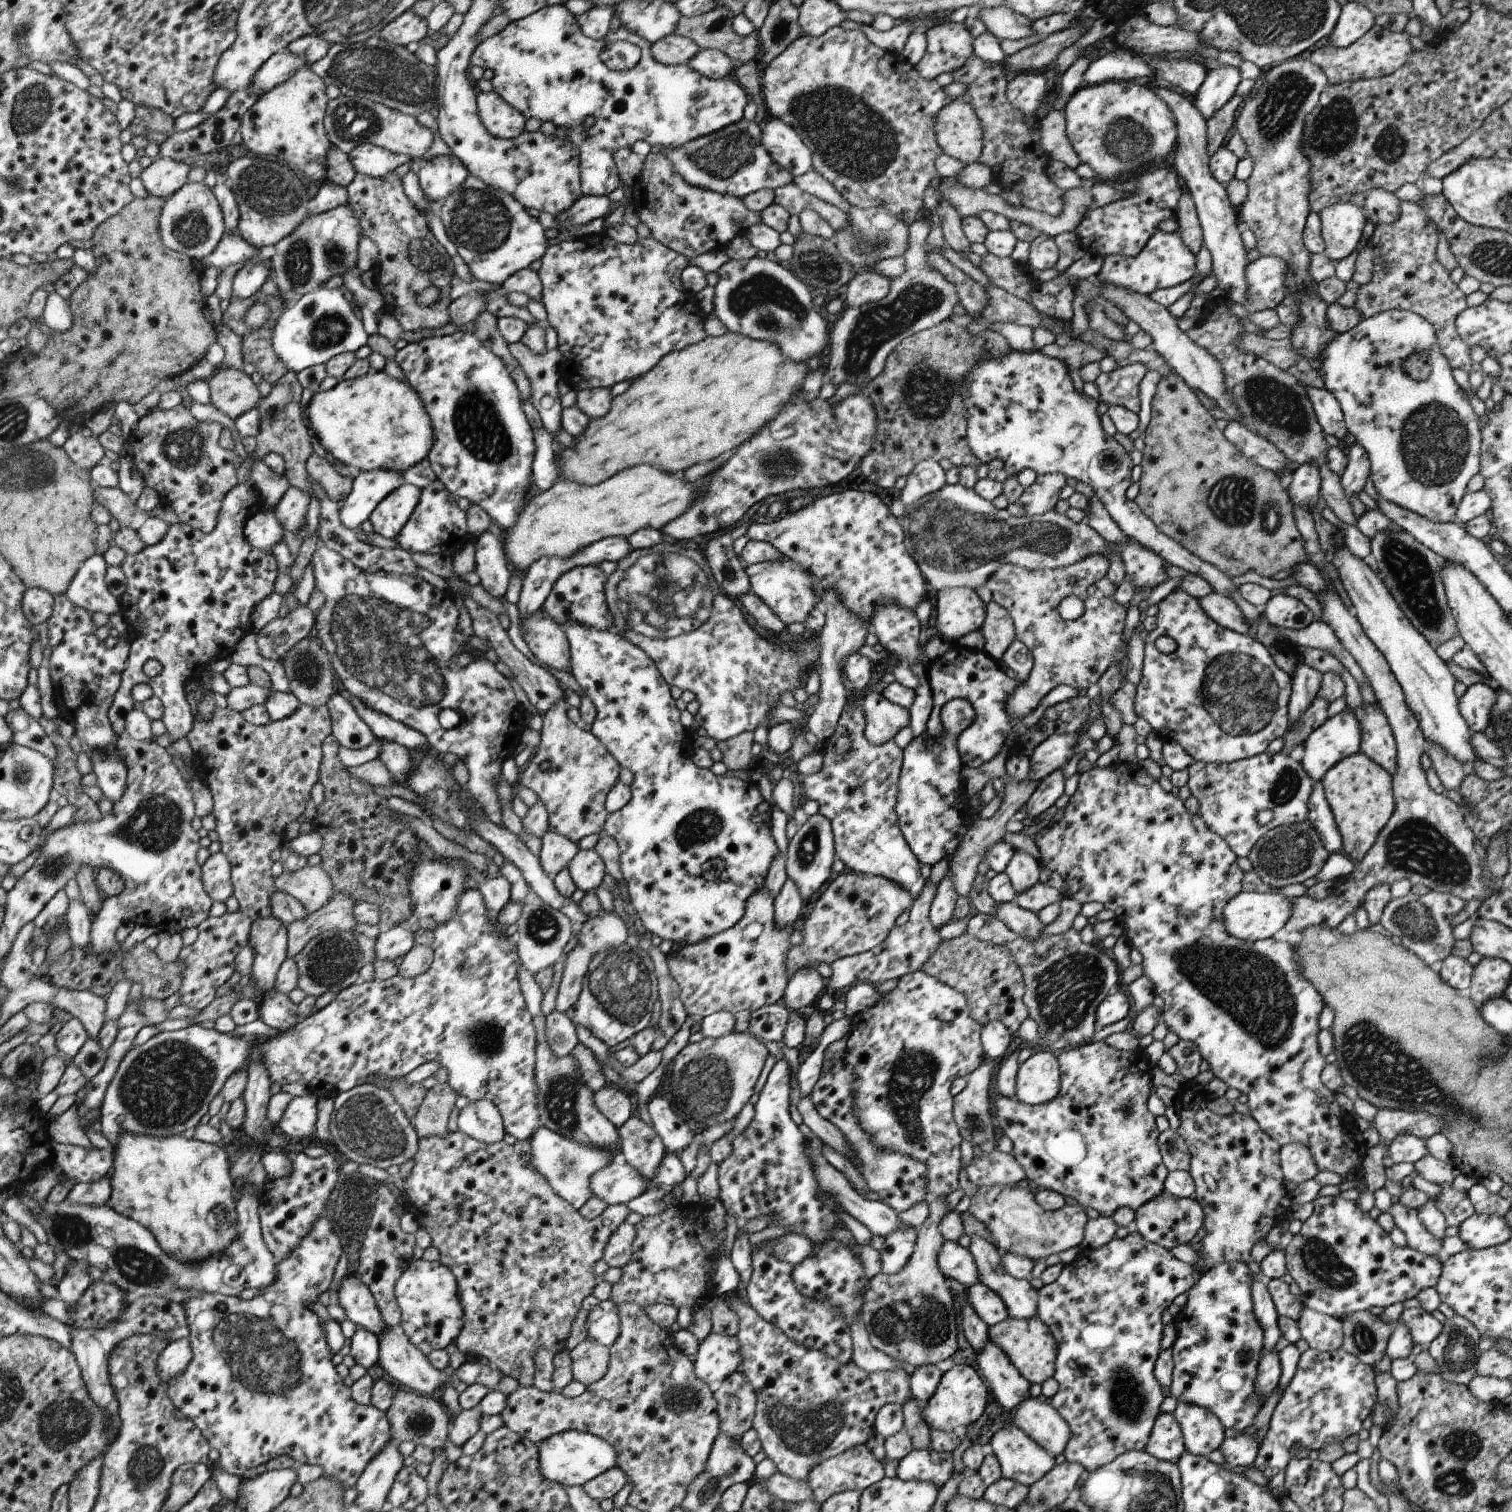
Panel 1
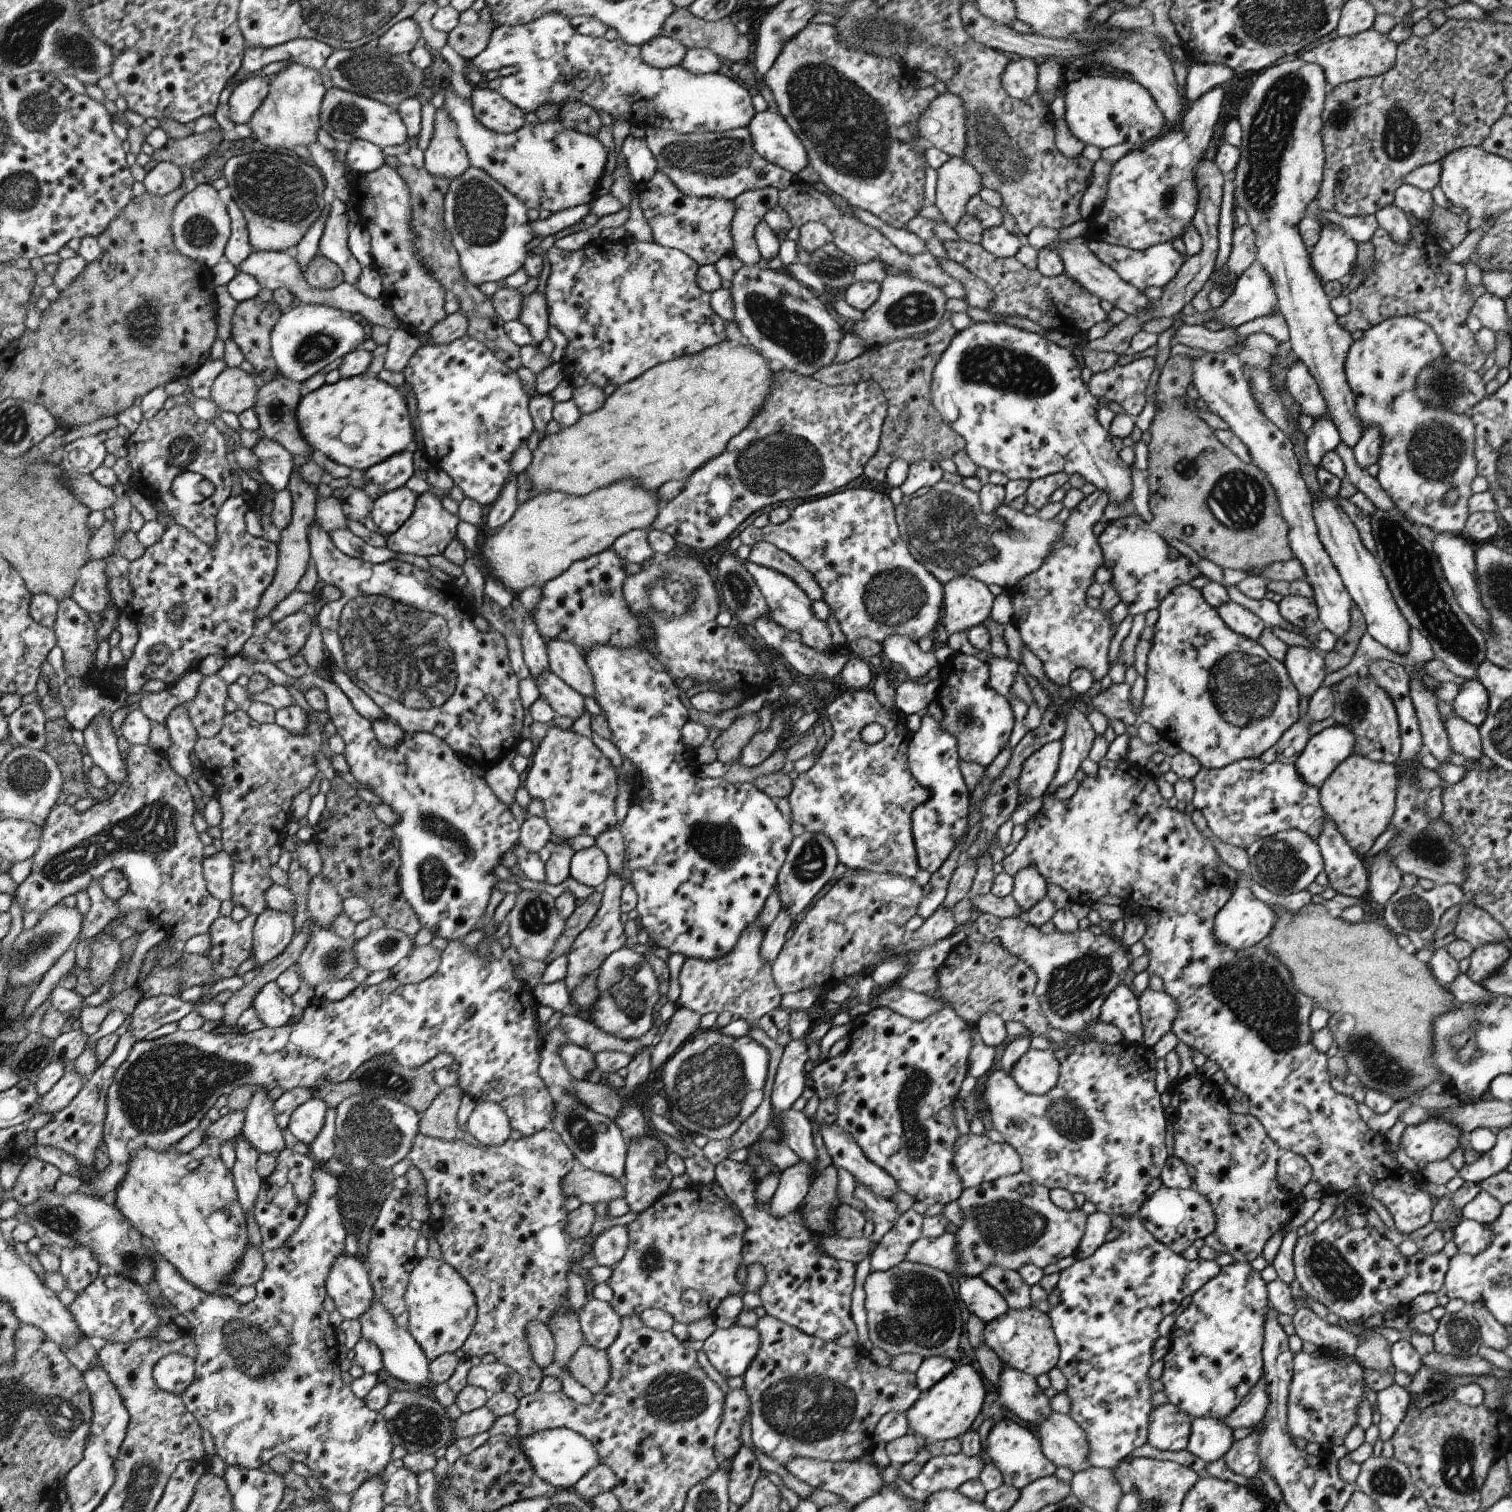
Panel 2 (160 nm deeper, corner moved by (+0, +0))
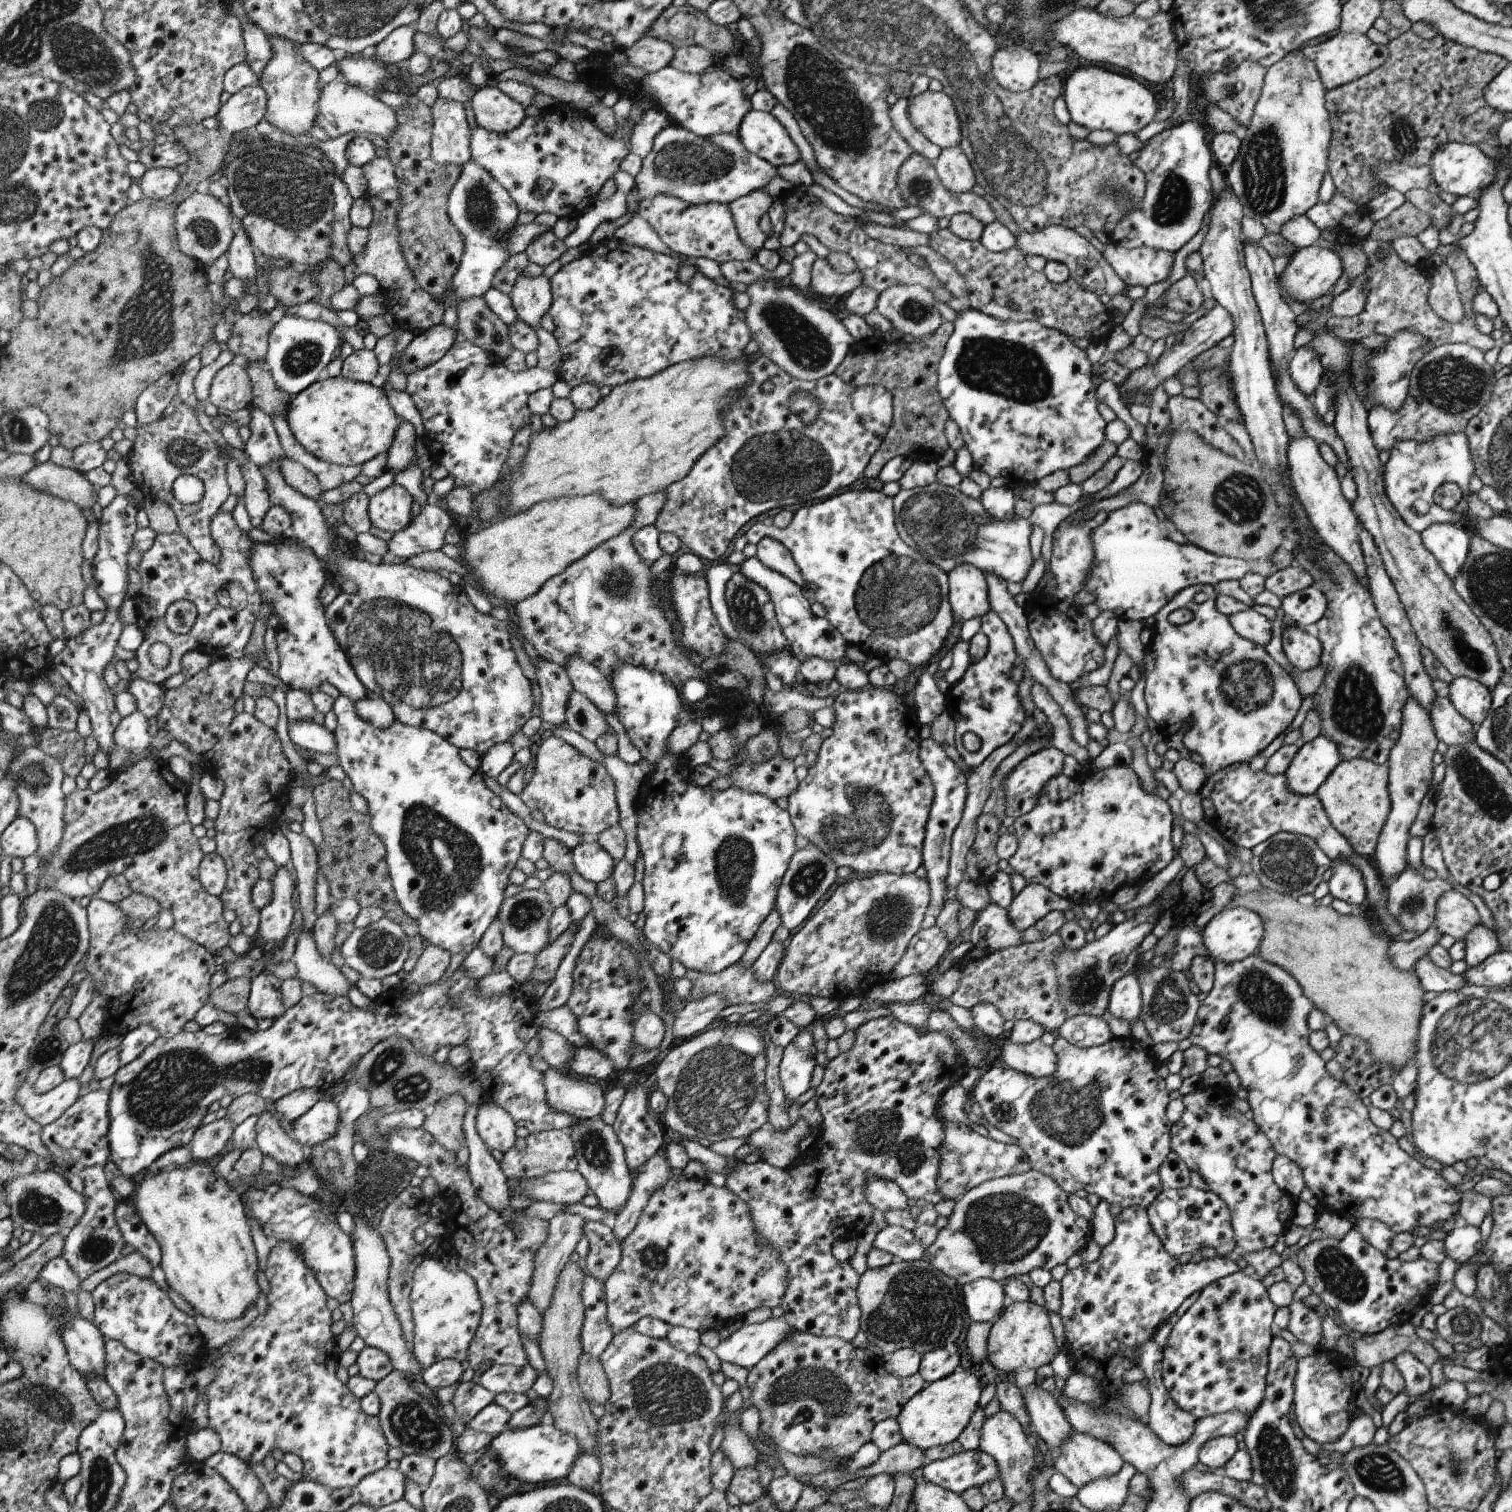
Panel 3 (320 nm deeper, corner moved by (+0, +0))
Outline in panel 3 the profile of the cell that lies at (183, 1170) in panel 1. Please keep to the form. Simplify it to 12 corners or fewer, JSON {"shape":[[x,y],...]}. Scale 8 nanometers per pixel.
{"shape":[[198,1160],[144,1177],[136,1214],[196,1314],[258,1300],[241,1193]]}

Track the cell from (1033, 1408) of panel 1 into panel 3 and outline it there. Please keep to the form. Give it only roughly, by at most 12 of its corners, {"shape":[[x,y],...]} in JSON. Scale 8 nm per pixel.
{"shape":[[1076,1433],[1050,1450],[1051,1468],[1078,1489],[1116,1474],[1124,1458],[1110,1444]]}

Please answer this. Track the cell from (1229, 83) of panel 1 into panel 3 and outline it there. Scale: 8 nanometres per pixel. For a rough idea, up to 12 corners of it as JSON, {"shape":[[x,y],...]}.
{"shape":[[1188,117],[1130,154],[1140,206],[1112,228],[1127,250],[1175,254],[1213,200],[1207,126]]}

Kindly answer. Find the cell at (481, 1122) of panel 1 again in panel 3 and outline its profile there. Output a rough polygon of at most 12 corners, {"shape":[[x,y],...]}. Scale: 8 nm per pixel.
{"shape":[[495,1103],[478,1106],[476,1132],[490,1150],[506,1153],[516,1124]]}

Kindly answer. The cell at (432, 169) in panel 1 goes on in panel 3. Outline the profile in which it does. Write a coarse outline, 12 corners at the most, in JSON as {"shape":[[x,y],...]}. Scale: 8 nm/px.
{"shape":[[438,98],[432,158],[440,166],[471,160],[464,105]]}

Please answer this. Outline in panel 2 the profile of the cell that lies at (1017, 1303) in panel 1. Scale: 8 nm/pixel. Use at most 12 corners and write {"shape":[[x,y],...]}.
{"shape":[[993,1266],[981,1276],[1010,1309],[1032,1307],[1018,1271]]}

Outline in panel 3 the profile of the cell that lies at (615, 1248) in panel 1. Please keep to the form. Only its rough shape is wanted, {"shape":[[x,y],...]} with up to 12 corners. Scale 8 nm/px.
{"shape":[[586,1221],[586,1270],[605,1282],[622,1261],[613,1228]]}

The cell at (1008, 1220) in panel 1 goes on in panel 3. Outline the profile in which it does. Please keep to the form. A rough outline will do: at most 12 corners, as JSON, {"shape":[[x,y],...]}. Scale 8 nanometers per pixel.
{"shape":[[1033,1169],[955,1199],[924,1261],[960,1287],[1065,1264],[1091,1240]]}

